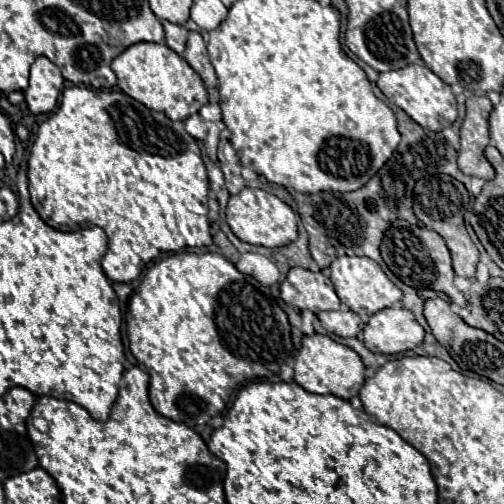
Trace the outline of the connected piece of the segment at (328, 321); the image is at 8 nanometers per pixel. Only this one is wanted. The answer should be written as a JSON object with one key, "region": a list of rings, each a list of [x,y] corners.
{"region":[[[337,309],[337,311],[321,311],[317,313],[323,327],[329,333],[335,333],[339,337],[361,337],[365,323],[361,317],[349,309]]]}

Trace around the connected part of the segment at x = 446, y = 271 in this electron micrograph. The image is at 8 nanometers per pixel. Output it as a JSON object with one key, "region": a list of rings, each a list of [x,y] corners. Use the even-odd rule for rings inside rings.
{"region":[[[395,221],[389,231],[385,233],[385,239],[381,243],[381,257],[385,259],[387,267],[391,269],[393,275],[397,275],[405,285],[415,287],[415,289],[433,289],[433,291],[441,291],[445,293],[451,303],[465,307],[467,301],[463,297],[463,293],[455,287],[453,279],[453,263],[451,263],[451,253],[443,241],[441,235],[437,235],[435,231],[429,231],[425,227],[417,227],[417,225],[409,225],[407,221]]]}

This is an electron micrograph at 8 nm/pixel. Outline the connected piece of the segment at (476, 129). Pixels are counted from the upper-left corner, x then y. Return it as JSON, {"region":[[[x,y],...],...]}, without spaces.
{"region":[[[473,95],[467,99],[467,117],[461,125],[461,149],[459,149],[459,169],[465,175],[481,177],[491,181],[495,177],[495,169],[485,159],[483,151],[489,145],[489,113],[493,105],[487,95]]]}

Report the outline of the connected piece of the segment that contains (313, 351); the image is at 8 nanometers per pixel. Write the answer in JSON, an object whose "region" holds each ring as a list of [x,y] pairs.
{"region":[[[311,335],[303,337],[301,351],[295,359],[295,383],[299,383],[305,391],[319,393],[319,395],[335,395],[339,399],[349,401],[351,397],[359,395],[359,389],[365,383],[365,365],[361,357],[351,349],[327,335]]]}

